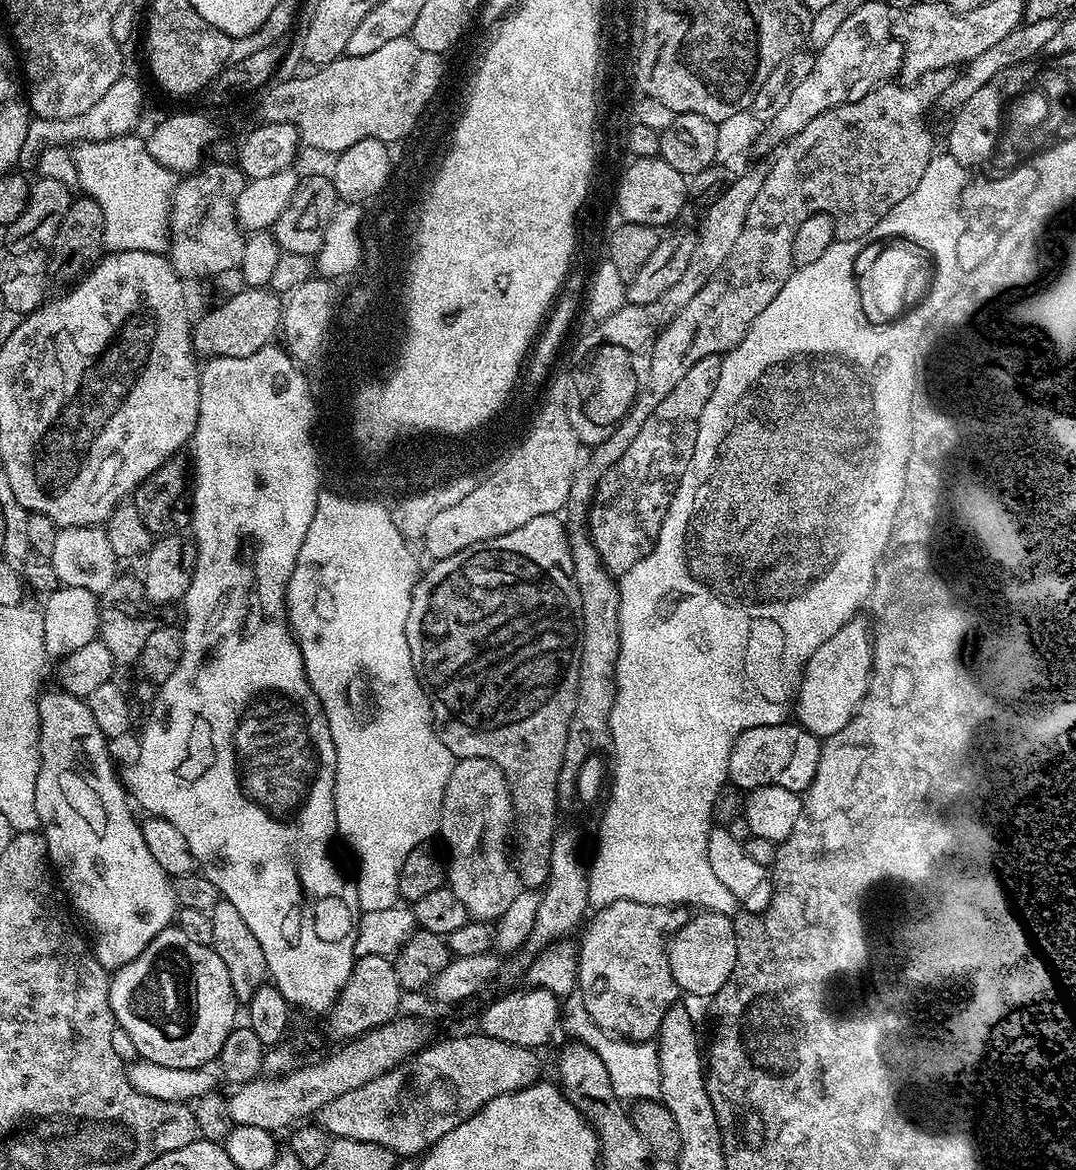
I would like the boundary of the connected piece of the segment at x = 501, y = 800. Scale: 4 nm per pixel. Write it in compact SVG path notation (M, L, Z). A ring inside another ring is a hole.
M459 759L452 767L443 790L440 836L446 842L446 882L461 899L468 915L484 923L498 920L522 890L522 881L510 855L510 839L514 824L512 795L498 765L488 759Z

